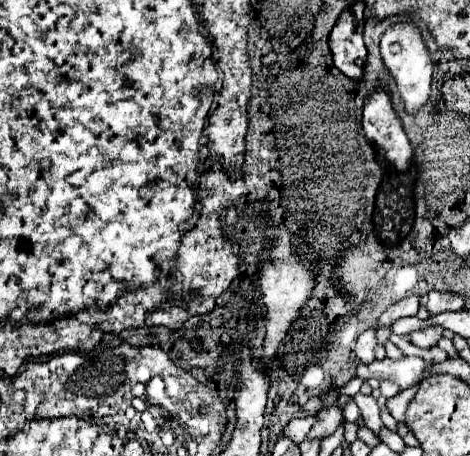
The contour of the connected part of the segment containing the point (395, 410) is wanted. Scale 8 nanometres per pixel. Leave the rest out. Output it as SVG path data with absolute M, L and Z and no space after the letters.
M410 387L410 389L400 391L400 395L396 395L396 397L388 399L386 407L388 407L390 415L392 415L396 421L404 421L404 417L406 417L406 415L404 415L404 413L406 413L406 407L408 407L408 405L410 405L410 401L414 399L416 391L418 391L418 387Z

